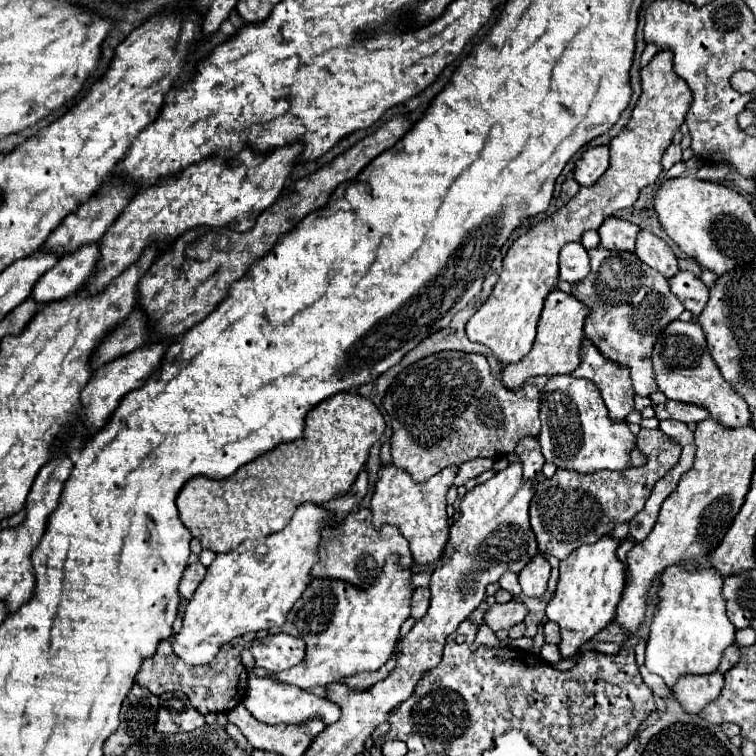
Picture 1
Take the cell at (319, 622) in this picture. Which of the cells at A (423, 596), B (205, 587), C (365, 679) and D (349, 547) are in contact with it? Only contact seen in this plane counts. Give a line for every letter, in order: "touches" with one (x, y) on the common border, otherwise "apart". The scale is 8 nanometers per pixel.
A: touches (410, 601)
B: touches (295, 602)
C: touches (367, 671)
D: touches (374, 577)

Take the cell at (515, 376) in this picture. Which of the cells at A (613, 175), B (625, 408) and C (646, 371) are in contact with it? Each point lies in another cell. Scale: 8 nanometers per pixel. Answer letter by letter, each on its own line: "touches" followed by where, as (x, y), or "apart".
A: touches (535, 332)
B: touches (579, 356)
C: touches (583, 307)

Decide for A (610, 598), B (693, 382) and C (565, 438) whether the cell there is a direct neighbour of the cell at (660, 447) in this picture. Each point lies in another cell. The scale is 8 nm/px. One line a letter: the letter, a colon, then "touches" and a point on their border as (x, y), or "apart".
A: touches (584, 544)
B: apart
C: touches (592, 472)

